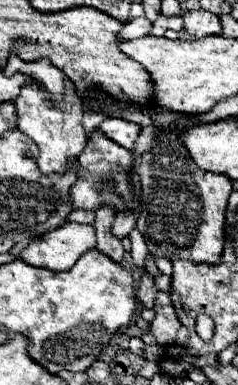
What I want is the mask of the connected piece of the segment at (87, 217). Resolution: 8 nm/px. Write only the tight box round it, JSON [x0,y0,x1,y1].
[67,210,95,224]

